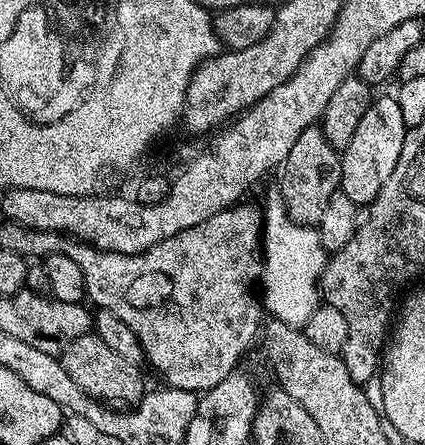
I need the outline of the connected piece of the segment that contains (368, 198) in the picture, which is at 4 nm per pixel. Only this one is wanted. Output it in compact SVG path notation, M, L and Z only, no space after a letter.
M394 94L383 95L380 99L379 96L372 98L369 109L365 109L365 117L361 117L357 130L353 132L353 141L349 141L349 145L341 153L339 190L345 193L345 197L349 197L349 201L360 205L366 205L374 201L377 193L381 193L385 181L389 181L393 169L397 169L397 157L401 157L401 145L405 145L406 136L407 126L401 117L401 105L398 98Z

